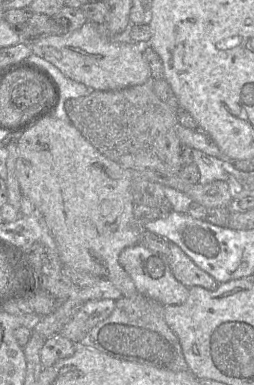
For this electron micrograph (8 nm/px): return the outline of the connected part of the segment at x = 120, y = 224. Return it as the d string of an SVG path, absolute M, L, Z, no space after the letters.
M55 116L44 118L21 134L17 142L16 176L23 196L28 197L42 213L57 244L63 266L109 280L122 296L138 294L132 279L119 263L120 252L126 247L137 244L143 231L136 224L133 213L132 182L135 179L149 180L181 191L206 208L234 208L230 187L226 181L187 184L178 175L151 169L124 168L101 154L73 124Z

